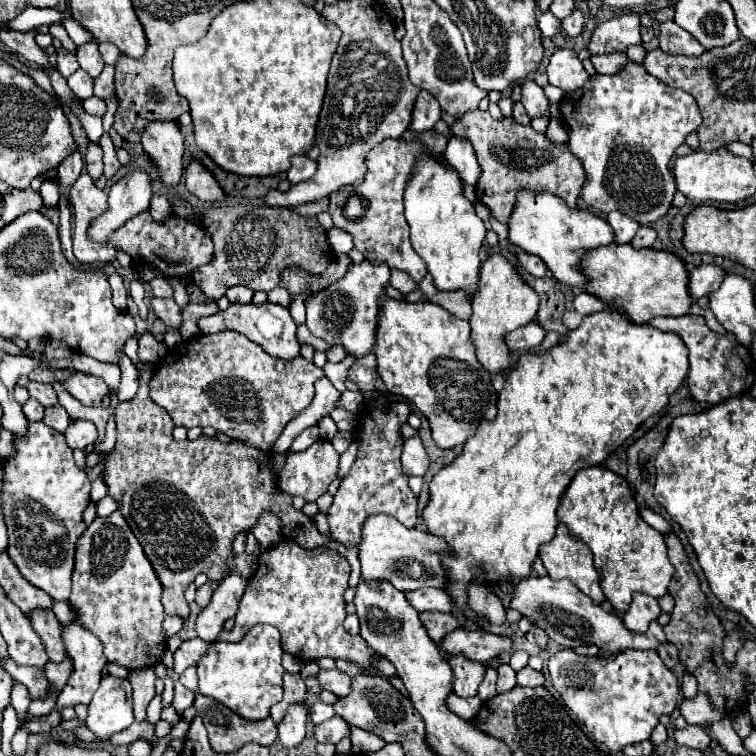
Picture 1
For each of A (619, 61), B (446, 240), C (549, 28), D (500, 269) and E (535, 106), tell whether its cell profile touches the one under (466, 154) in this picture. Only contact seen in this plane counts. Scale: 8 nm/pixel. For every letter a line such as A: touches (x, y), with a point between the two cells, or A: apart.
A: apart
B: touches (456, 170)
C: apart
D: apart
E: apart

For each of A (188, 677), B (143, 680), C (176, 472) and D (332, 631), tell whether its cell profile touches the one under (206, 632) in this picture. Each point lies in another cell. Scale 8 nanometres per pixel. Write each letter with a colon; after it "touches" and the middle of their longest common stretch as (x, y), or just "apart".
A: apart
B: apart
C: touches (235, 573)
D: touches (241, 598)

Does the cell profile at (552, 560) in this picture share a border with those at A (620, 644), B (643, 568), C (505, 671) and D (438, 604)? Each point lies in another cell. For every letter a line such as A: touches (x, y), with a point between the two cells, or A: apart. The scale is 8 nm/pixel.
A: touches (576, 588)
B: touches (592, 556)
C: apart
D: apart

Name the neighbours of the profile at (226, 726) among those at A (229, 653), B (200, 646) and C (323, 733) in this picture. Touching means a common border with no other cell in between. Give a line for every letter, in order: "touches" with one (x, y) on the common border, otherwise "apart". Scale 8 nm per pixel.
A: touches (230, 708)
B: apart
C: apart

